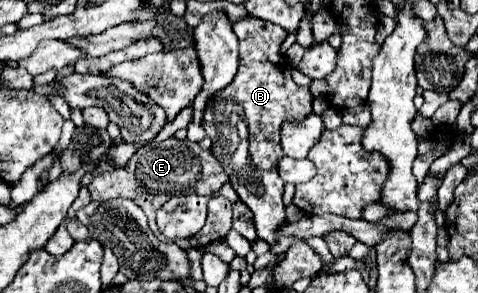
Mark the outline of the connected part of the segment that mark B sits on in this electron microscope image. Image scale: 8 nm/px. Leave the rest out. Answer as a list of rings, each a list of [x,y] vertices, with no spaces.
[[[245,18],[235,22],[239,36],[241,66],[235,80],[217,92],[205,108],[203,128],[213,140],[211,152],[229,174],[239,198],[251,208],[257,236],[269,246],[277,242],[281,226],[287,222],[283,204],[283,180],[279,178],[277,164],[283,156],[279,144],[279,128],[283,120],[301,120],[311,112],[313,94],[309,86],[297,86],[291,78],[291,66],[279,56],[279,46],[287,38],[281,26],[265,20]]]

